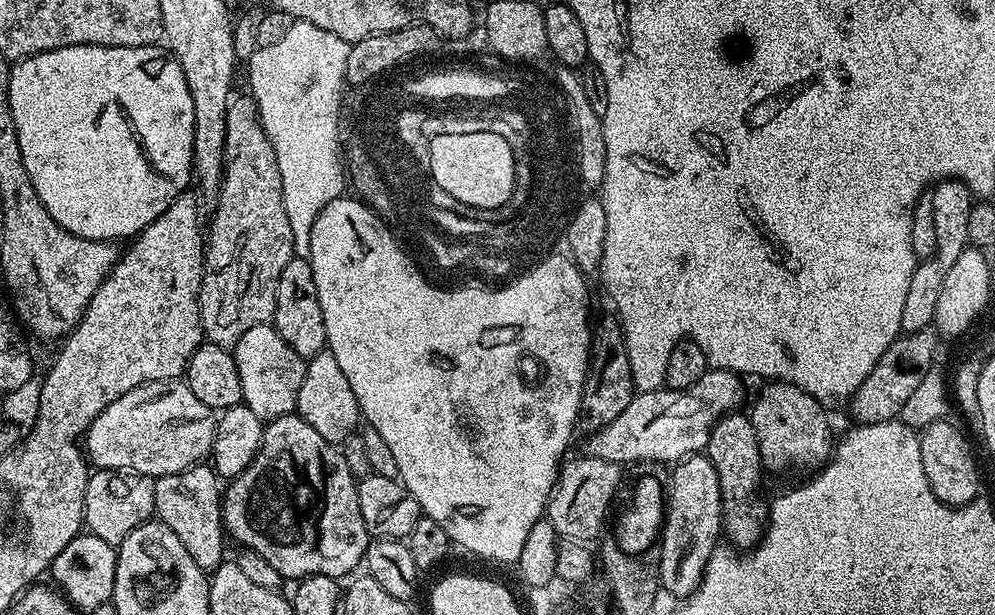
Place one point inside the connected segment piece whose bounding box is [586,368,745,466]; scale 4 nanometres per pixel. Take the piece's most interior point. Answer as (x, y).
(664, 428)

